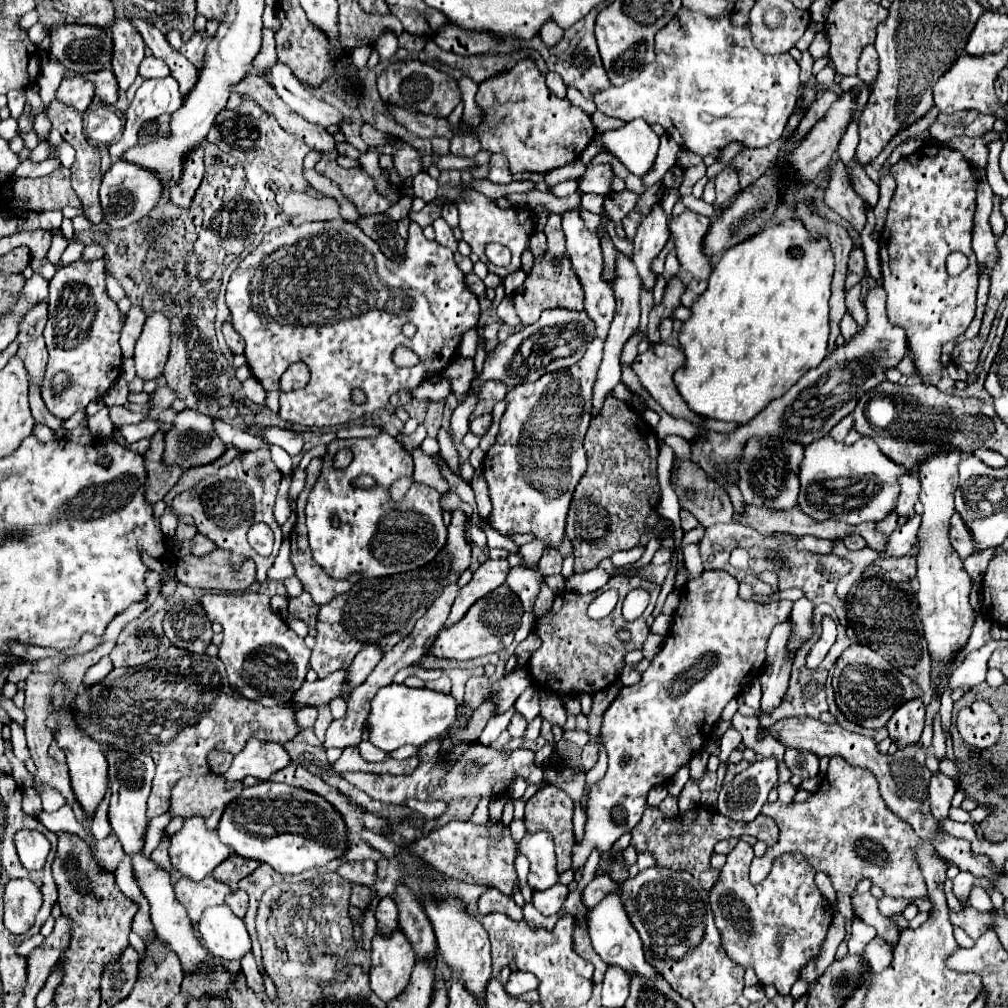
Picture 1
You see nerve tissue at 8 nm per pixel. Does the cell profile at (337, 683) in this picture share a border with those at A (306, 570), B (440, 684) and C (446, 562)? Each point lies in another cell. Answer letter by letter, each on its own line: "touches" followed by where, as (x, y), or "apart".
A: apart
B: apart
C: touches (333, 672)

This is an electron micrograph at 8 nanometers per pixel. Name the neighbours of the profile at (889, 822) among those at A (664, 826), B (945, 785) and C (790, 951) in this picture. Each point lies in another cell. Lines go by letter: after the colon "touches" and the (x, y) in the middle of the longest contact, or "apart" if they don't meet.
A: touches (776, 826)
B: apart
C: touches (772, 865)

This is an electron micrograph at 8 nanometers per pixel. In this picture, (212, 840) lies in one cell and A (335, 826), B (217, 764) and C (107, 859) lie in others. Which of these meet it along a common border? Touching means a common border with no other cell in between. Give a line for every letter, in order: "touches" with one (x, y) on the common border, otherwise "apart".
A: touches (224, 842)
B: apart
C: apart

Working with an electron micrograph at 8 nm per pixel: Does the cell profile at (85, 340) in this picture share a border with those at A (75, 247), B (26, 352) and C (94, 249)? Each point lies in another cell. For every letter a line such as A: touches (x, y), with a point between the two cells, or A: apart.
A: touches (70, 263)
B: touches (45, 344)
C: touches (91, 260)

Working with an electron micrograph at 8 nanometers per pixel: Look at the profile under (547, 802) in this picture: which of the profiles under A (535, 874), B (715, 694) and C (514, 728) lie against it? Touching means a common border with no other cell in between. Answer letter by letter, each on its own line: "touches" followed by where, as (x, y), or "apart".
A: touches (553, 846)
B: touches (572, 855)
C: apart

